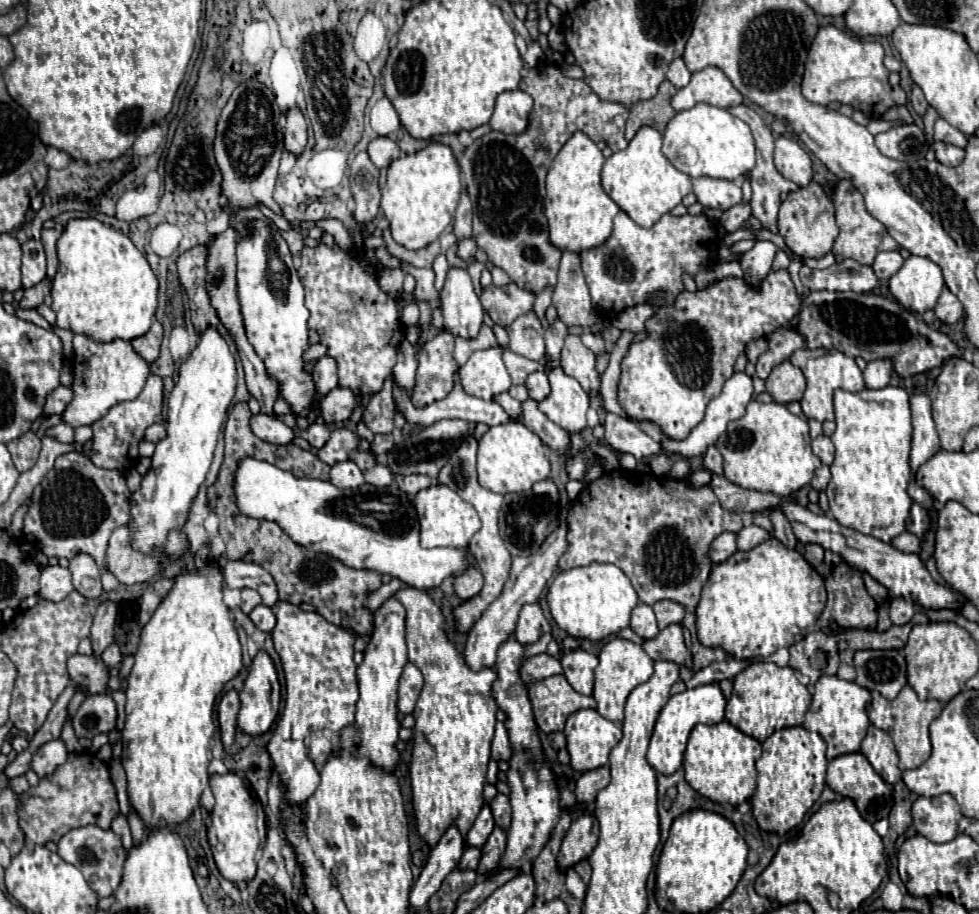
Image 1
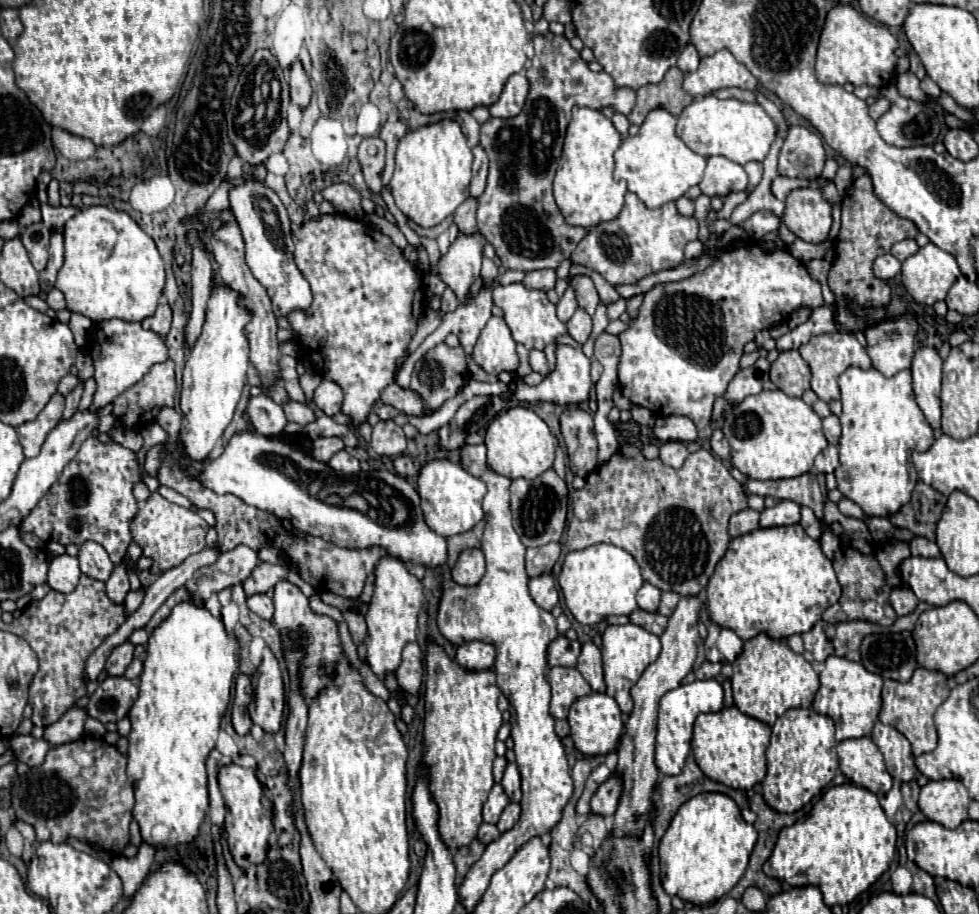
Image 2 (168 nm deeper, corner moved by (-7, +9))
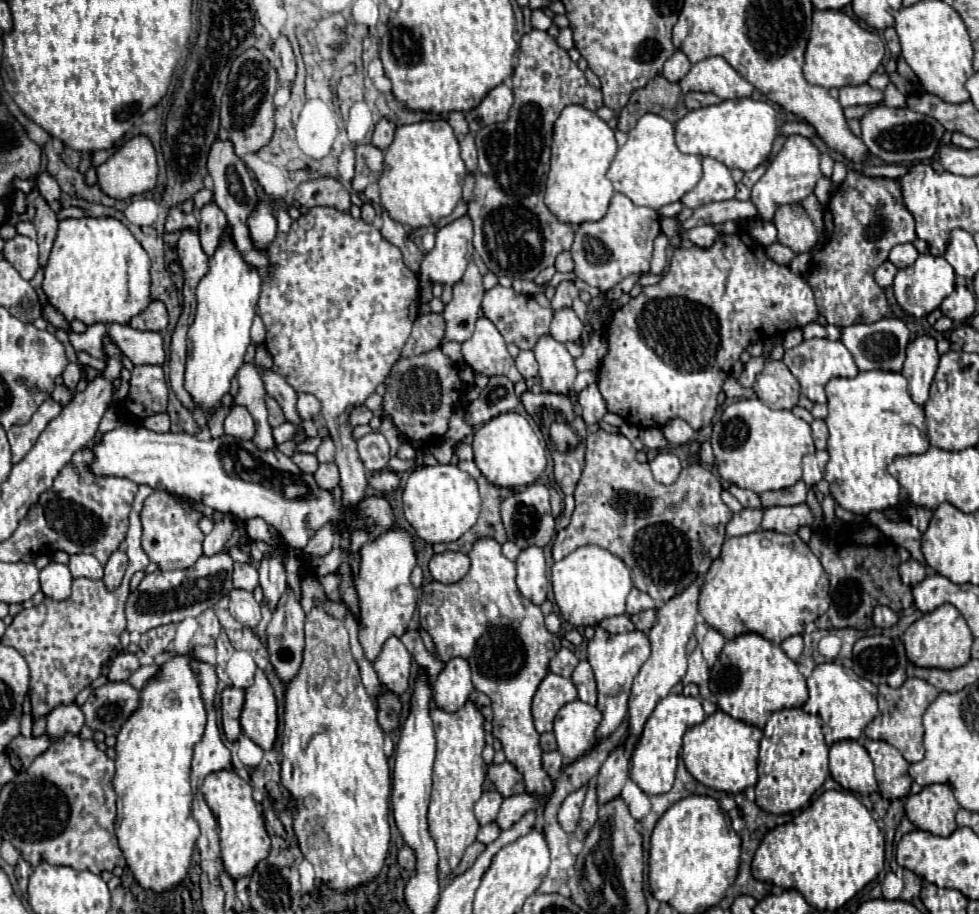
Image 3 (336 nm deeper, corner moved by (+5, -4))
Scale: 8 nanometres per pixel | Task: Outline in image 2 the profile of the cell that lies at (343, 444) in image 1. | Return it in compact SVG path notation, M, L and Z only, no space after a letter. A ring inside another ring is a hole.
M316 438L312 442L312 456L320 462L328 462L336 452L340 452L344 448L344 442L340 438Z

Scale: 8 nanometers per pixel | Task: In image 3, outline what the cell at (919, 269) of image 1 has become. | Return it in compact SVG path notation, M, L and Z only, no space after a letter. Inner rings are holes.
M924 253L914 261L914 265L904 267L896 273L896 277L894 277L894 295L896 295L898 305L908 315L914 315L914 317L920 319L920 317L932 313L934 309L938 309L942 299L948 297L954 291L954 279L956 279L954 269L950 267L950 263L944 257L934 257L930 253Z

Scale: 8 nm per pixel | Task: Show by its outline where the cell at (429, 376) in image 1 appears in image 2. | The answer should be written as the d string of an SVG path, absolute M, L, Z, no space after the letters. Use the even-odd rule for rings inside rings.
M438 344L414 364L410 390L418 392L418 396L422 396L422 402L426 404L426 408L430 408L430 412L434 412L448 398L454 398L458 394L458 390L468 382L468 378L470 378L470 372L466 368L466 356L464 356L462 346L450 348L446 344Z

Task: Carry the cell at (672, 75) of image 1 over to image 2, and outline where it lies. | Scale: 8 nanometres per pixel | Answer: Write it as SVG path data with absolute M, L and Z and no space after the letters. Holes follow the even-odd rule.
M688 44L684 48L684 52L678 56L678 68L682 72L694 72L698 68L698 62L700 62L700 56L698 56L698 50L694 48L694 44Z

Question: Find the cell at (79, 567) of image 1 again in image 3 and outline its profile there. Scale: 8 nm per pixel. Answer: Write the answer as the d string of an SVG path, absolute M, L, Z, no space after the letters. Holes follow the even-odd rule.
M70 555L70 573L74 579L78 577L86 577L86 579L92 579L92 581L98 581L102 579L102 571L104 567L98 563L98 559L94 555Z

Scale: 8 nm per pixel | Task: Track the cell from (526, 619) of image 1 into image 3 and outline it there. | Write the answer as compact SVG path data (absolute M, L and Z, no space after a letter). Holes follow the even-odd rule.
M526 549L520 553L518 561L518 577L516 585L520 593L534 605L542 605L546 601L546 591L550 582L547 576L545 555L542 549Z

